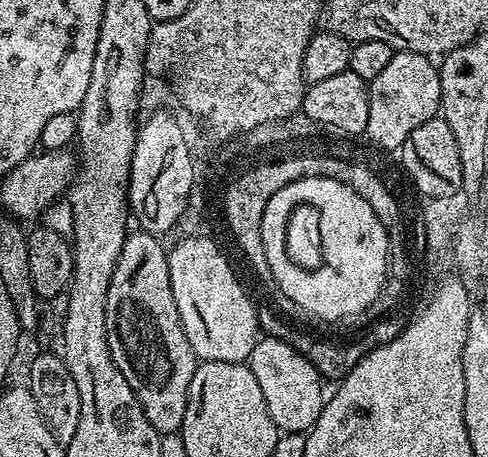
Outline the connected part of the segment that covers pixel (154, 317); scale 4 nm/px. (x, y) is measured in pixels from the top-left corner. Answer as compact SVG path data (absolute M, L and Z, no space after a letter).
M143 232L125 238L106 292L106 344L146 420L159 434L178 434L184 426L190 380L194 380L198 359L180 323L170 288L168 250L160 242L157 235Z

